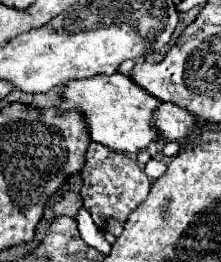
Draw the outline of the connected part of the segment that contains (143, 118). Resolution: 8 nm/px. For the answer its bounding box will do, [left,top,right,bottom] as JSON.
[62,75,162,153]

